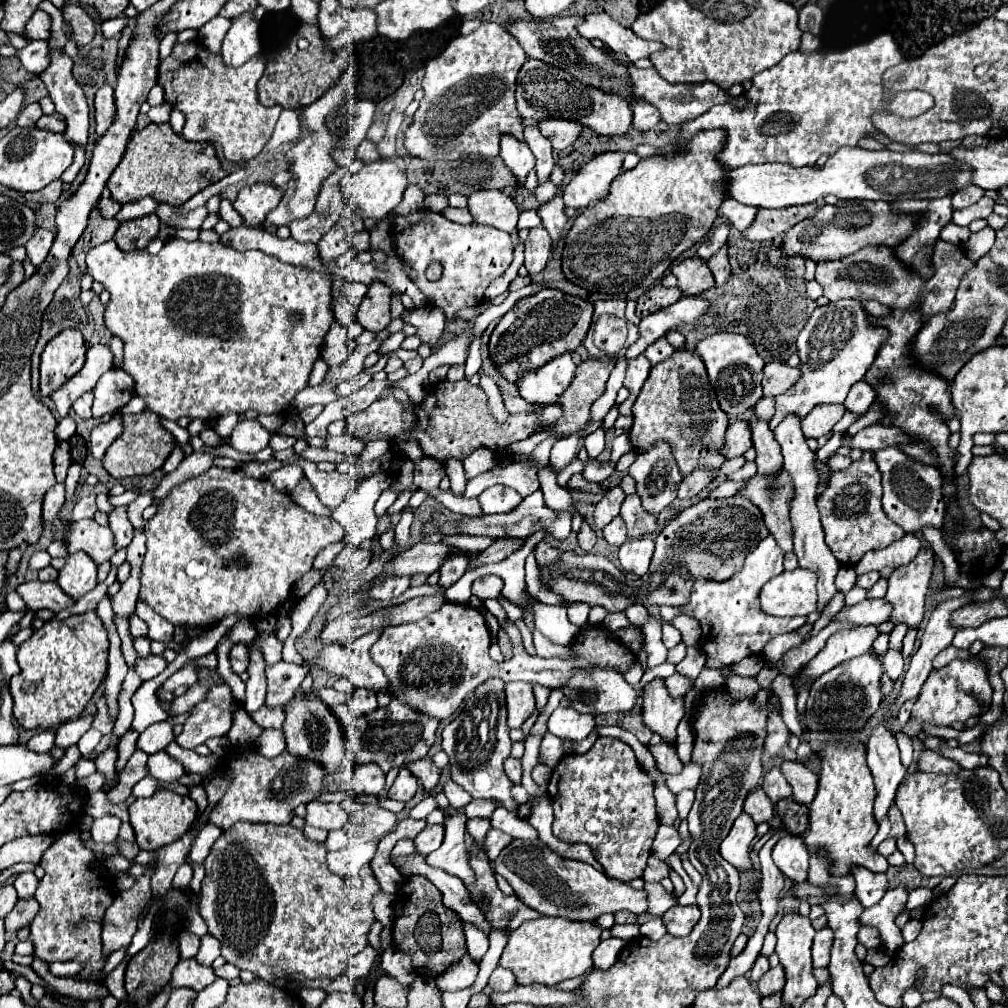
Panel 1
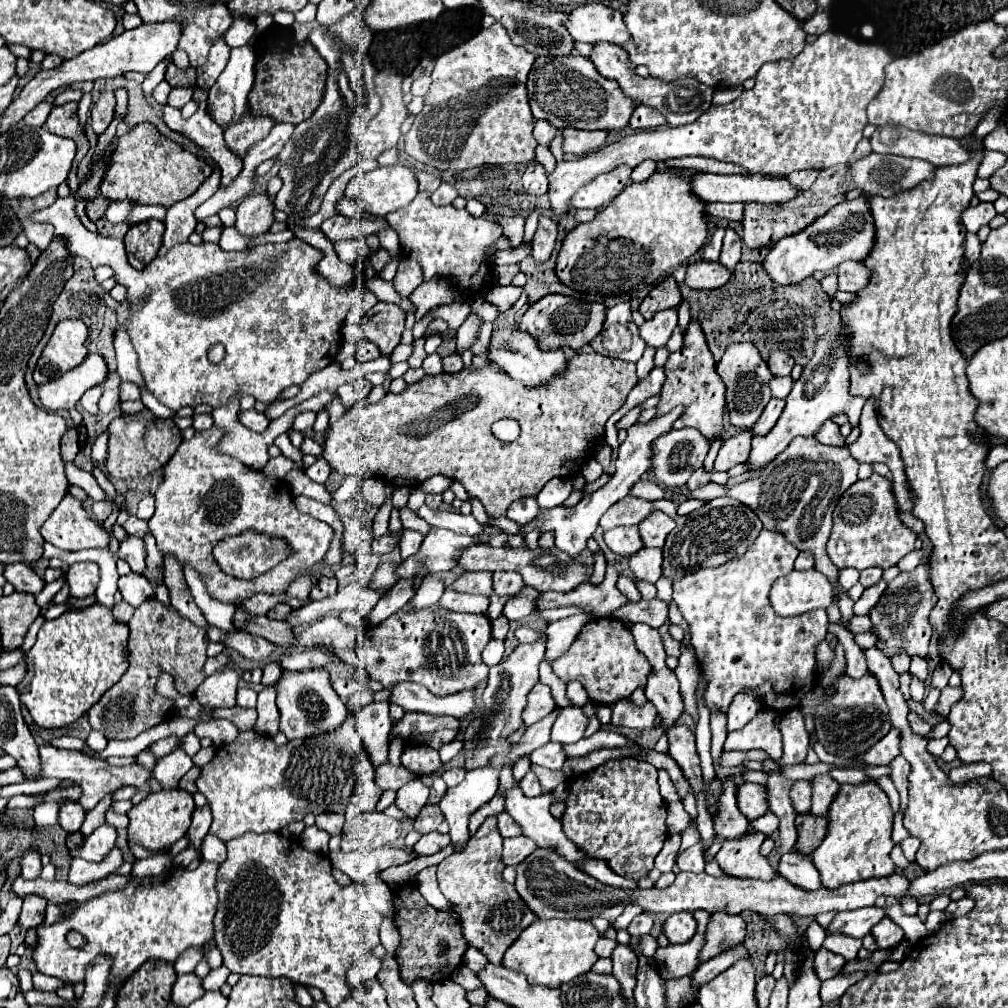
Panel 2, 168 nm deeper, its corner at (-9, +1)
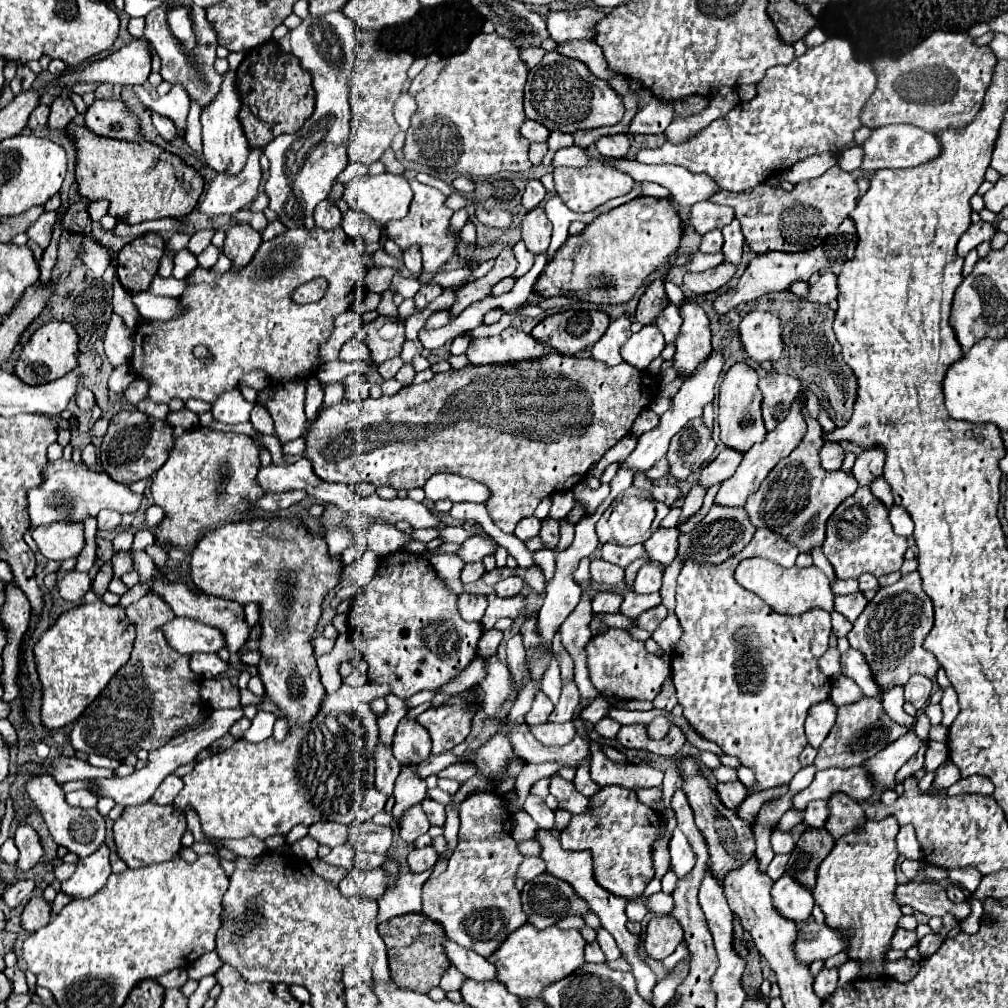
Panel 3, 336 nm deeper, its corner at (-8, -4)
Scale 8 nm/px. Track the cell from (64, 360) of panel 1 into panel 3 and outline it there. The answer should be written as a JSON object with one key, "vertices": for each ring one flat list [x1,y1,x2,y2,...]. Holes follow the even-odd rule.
{"vertices":[[50,322,40,326,28,342,22,346,20,358,14,366,14,374,24,384,46,384,52,382,76,368,76,354,78,354,78,334,68,322]]}

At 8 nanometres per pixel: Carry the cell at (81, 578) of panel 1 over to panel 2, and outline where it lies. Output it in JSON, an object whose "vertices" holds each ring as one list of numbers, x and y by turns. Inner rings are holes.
{"vertices":[[75,563,67,569,67,585,71,597,89,597,95,593,99,583,99,565,97,563]]}

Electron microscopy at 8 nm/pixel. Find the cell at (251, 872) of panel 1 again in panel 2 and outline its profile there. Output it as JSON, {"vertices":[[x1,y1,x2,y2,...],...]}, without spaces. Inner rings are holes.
{"vertices":[[279,831,271,833,245,833,237,839,231,839,225,843,227,845,227,859,219,865,217,871,217,895,219,895,219,907,215,915,215,941,217,949,223,953,223,965,231,969,233,973,241,975,265,975,265,977,287,977,293,983,301,983,305,987,319,987,325,993,325,1001,331,1007,337,1007,347,995,351,995,349,983,347,983,347,969,355,963,355,959,371,953,379,945,379,927,381,927,381,913,371,909,367,899,357,897,353,887,341,887,333,875,331,875,331,863,327,855,321,853,311,853,307,851,299,839,289,839,281,835]]}

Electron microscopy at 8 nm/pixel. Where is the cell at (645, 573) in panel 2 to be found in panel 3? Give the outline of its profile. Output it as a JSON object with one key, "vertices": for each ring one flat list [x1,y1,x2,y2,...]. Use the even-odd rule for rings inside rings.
{"vertices":[[644,564,638,570,638,576,634,580,634,592,638,594,650,594,650,592,658,592,662,586,662,568,654,566,654,564]]}

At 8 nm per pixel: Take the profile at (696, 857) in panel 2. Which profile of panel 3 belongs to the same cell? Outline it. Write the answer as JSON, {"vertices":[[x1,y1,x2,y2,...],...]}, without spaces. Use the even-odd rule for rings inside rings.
{"vertices":[[676,828,670,838,670,856,672,856,672,870,678,878,684,878,688,870,692,870,692,848,688,846,688,840]]}

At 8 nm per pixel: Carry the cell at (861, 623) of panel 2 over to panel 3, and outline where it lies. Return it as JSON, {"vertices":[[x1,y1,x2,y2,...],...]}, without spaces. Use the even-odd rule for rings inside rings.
{"vertices":[[832,612,832,628,834,628,834,632,838,634,838,638,842,638,842,636,846,636,850,630,852,630,852,622,848,622,842,614,838,614,838,612]]}

